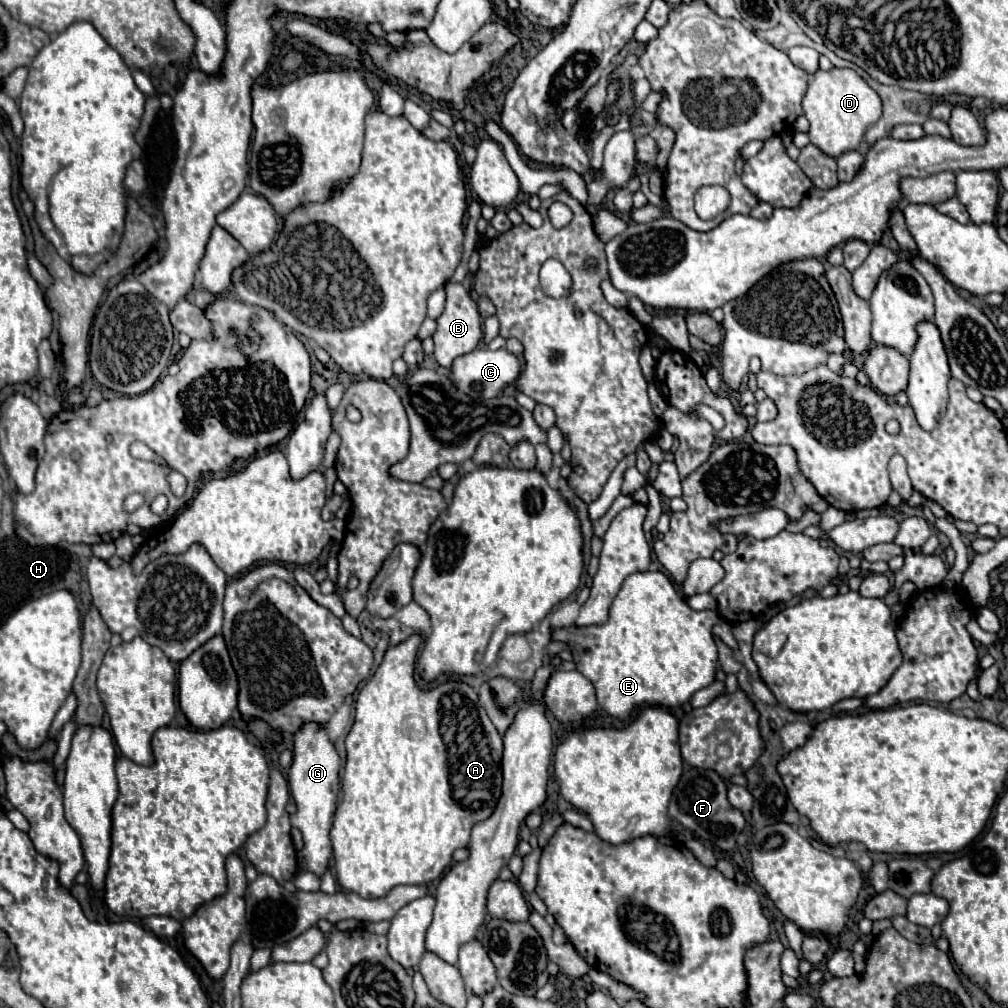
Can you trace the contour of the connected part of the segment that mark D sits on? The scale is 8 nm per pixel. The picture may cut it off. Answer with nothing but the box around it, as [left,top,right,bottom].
[803,68,881,158]

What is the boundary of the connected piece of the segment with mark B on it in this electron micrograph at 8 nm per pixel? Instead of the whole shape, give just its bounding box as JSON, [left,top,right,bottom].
[433,282,483,370]

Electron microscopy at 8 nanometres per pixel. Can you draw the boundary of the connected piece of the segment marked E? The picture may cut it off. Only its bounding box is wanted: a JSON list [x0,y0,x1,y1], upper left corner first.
[555,572,719,720]

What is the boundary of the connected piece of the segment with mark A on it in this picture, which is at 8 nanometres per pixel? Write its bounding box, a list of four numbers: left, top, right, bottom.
[331,636,503,898]

